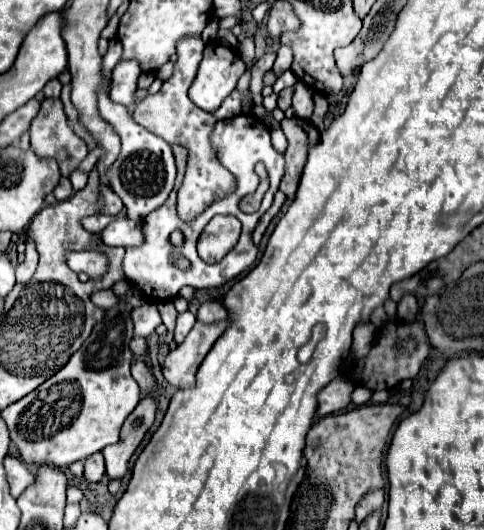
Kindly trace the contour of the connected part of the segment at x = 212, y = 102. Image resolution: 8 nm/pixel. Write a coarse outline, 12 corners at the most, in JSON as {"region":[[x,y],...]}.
{"region":[[210,42],[190,100],[210,114],[232,94],[246,64]]}

